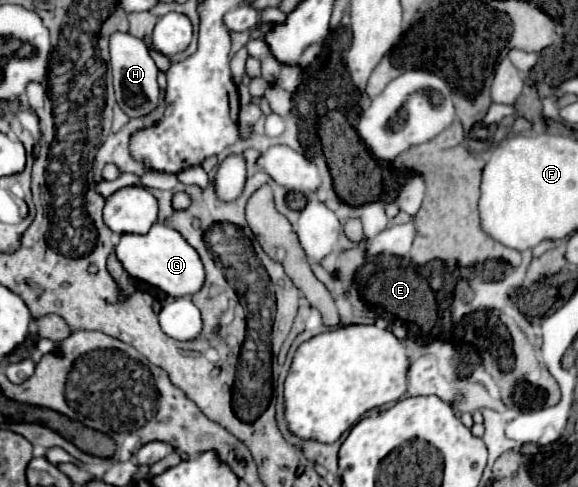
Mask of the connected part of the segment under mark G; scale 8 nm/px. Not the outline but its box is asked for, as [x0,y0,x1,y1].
[116,223,206,297]

